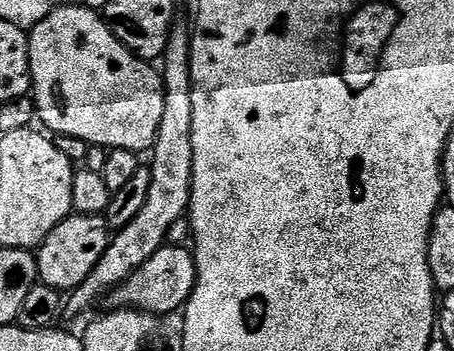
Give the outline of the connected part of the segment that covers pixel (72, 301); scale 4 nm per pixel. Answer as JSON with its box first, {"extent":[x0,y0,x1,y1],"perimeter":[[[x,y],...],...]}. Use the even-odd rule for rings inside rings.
{"extent":[63,37,193,316],"perimeter":[[[185,37],[183,39],[170,38],[168,45],[165,46],[164,63],[163,117],[151,148],[153,160],[148,160],[147,163],[151,173],[151,189],[147,189],[147,201],[144,203],[143,209],[139,209],[139,213],[135,213],[135,217],[131,217],[131,221],[127,221],[127,225],[110,238],[103,257],[99,257],[95,269],[91,269],[89,276],[78,287],[68,292],[63,303],[63,311],[66,316],[81,315],[96,299],[104,300],[114,287],[125,282],[127,277],[131,277],[131,273],[135,273],[135,269],[139,269],[139,265],[143,265],[143,261],[151,261],[151,257],[155,257],[158,249],[166,246],[171,233],[171,225],[175,225],[175,221],[186,218],[191,195],[191,177],[193,176],[193,154],[191,153],[191,121],[193,120],[191,117],[191,89],[193,86],[189,72],[189,39]]]}

